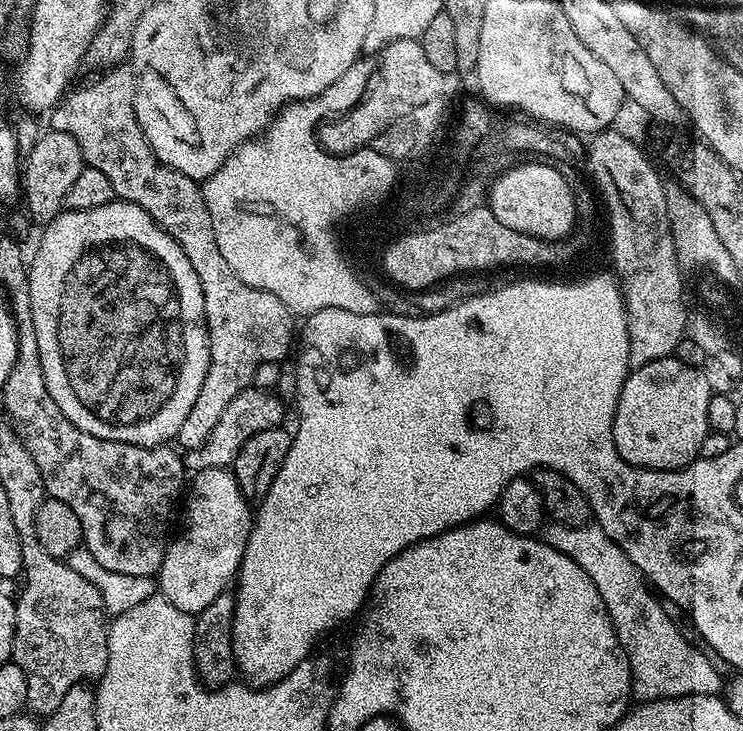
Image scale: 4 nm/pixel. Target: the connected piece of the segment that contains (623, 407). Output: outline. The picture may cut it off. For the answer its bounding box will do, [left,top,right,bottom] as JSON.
[614,355,713,474]

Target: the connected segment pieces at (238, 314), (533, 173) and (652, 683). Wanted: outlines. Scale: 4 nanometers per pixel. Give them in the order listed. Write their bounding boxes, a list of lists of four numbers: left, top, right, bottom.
[[50,66,294,450],[487,162,578,240],[542,522,722,701]]

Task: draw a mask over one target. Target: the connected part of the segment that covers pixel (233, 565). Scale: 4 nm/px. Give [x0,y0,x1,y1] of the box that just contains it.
[156,468,254,616]

